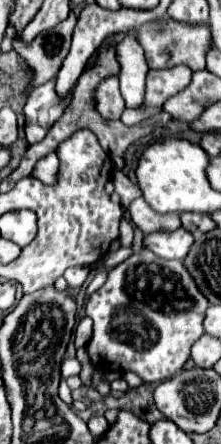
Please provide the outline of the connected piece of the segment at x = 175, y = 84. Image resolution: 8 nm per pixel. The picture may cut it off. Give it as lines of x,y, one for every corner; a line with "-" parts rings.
175,66
169,70
149,70
147,74
147,94
143,108
126,108
121,121
126,126
135,126
161,112
161,104
179,94
191,80
191,70
187,66

